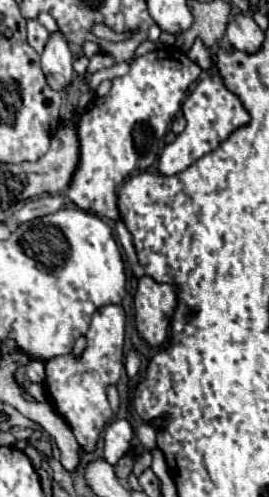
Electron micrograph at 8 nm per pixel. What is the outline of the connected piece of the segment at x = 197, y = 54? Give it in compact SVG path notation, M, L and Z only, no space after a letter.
M197 39L197 41L193 43L193 47L187 51L187 57L189 57L193 63L197 63L201 69L209 69L209 67L213 65L213 59L211 59L209 49L203 47L203 43L201 43L199 39Z

